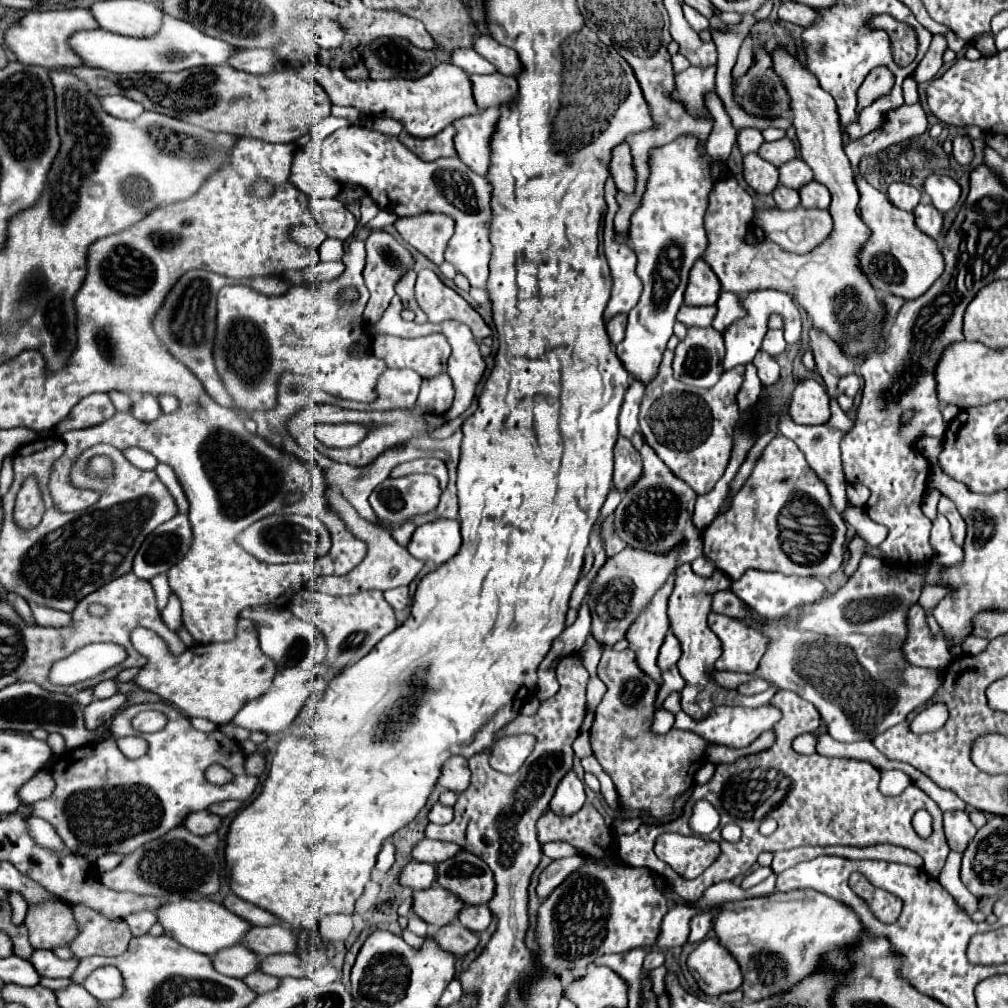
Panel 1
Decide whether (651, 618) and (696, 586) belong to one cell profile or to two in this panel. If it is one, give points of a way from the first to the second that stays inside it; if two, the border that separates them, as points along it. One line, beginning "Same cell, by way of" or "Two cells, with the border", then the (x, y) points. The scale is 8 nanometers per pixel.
Two cells, with the border (670, 631), (670, 622), (669, 617), (667, 616), (667, 608), (669, 596), (672, 594), (674, 588), (674, 581), (676, 578), (675, 572)

